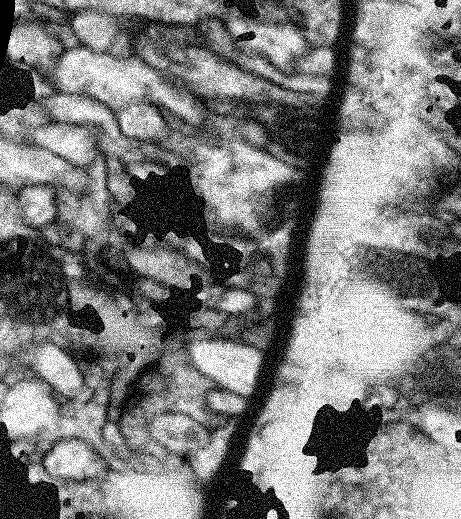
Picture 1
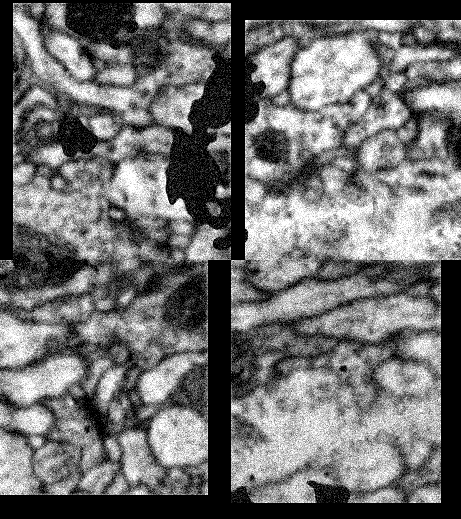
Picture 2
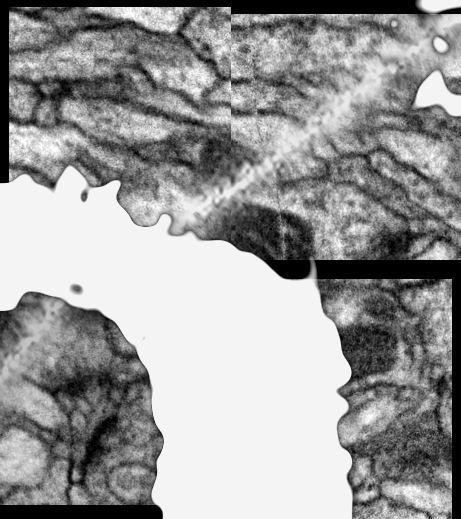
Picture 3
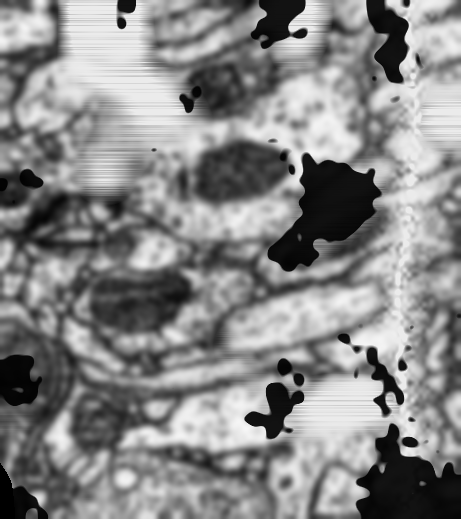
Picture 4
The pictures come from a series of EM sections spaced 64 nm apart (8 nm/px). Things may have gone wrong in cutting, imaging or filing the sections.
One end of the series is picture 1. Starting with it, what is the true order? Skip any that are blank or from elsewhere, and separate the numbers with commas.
1, 3, 2, 4

